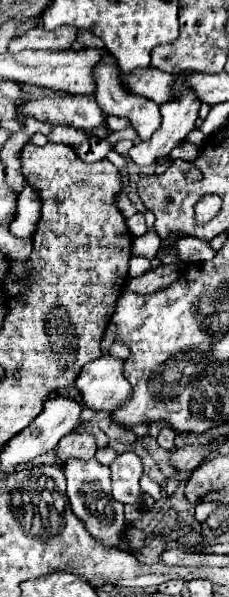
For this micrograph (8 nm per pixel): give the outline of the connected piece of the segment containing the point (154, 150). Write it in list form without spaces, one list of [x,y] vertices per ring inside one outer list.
[[[183,72],[177,78],[177,96],[171,102],[161,104],[161,128],[145,142],[135,144],[129,150],[129,158],[137,164],[137,166],[151,166],[155,164],[155,160],[163,154],[169,154],[193,128],[195,128],[195,120],[197,120],[197,112],[201,102],[197,100],[197,96],[193,96],[193,92],[189,92],[189,88],[183,86],[183,78],[187,72]]]

